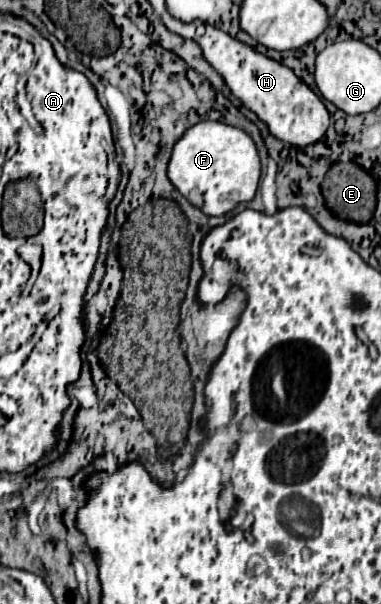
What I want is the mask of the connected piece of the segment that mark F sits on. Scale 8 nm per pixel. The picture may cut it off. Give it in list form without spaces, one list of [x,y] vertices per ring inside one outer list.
[[[201,121],[189,127],[175,143],[167,165],[167,179],[205,215],[225,215],[235,205],[251,201],[261,175],[253,139],[237,127],[219,121]]]

